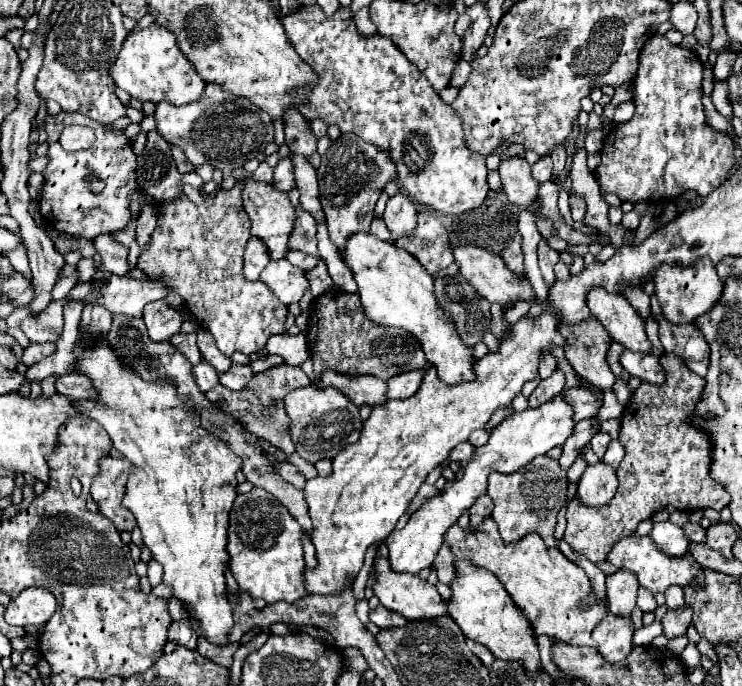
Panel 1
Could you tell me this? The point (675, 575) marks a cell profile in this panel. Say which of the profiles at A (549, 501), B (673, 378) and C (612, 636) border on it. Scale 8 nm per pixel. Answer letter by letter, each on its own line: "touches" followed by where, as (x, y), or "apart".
A: apart
B: touches (616, 542)
C: apart

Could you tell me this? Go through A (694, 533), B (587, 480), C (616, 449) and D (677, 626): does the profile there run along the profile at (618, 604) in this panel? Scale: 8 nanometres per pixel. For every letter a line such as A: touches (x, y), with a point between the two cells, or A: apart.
A: apart
B: apart
C: apart
D: apart

